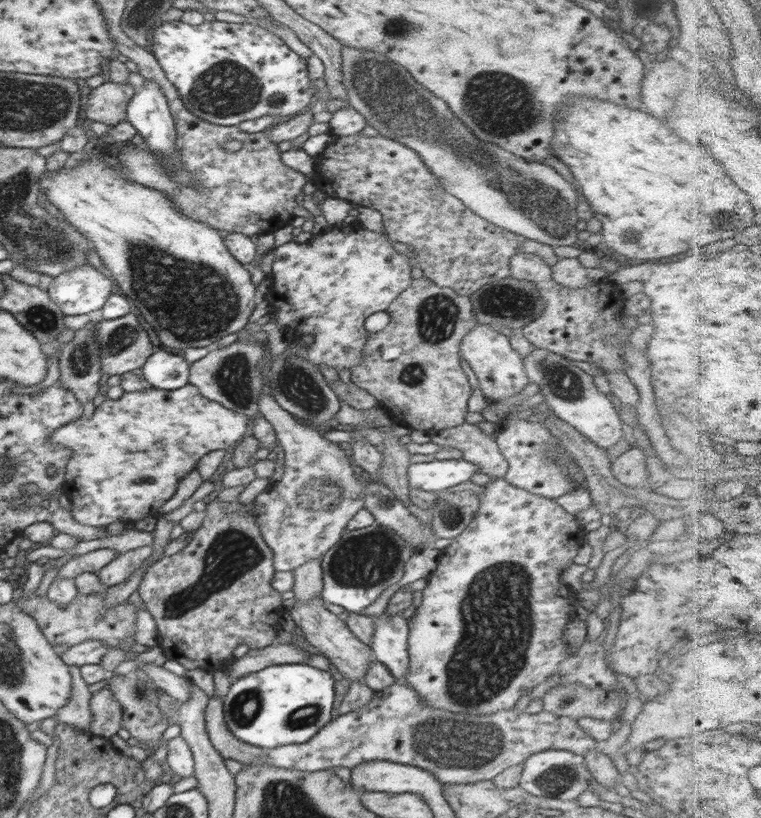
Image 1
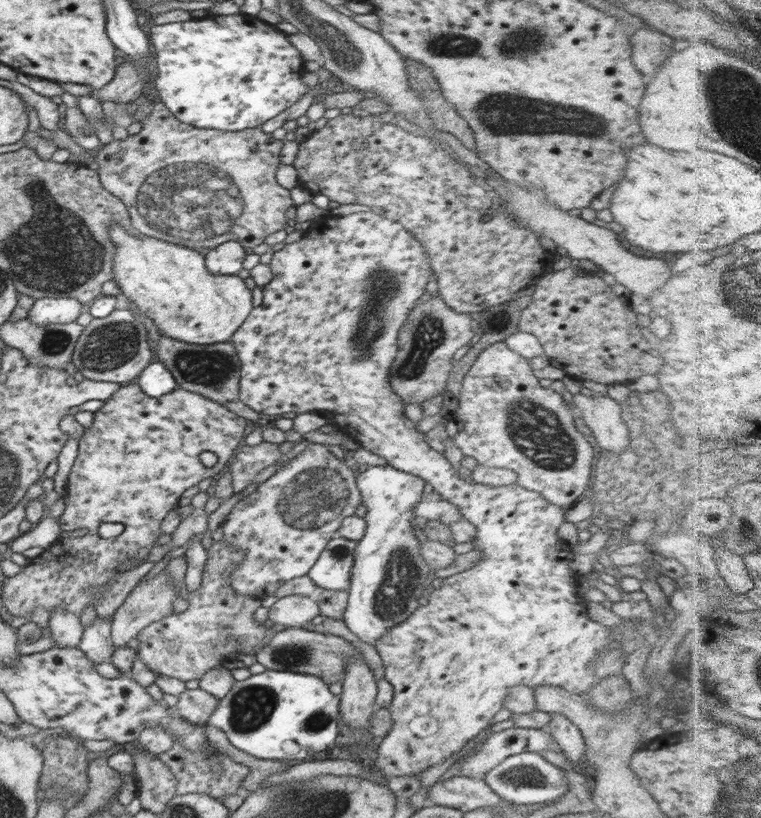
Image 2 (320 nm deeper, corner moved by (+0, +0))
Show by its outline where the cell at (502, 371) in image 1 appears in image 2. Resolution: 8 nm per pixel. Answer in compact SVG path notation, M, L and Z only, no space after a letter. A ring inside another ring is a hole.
M504 341L488 345L476 358L462 381L457 397L458 408L451 420L462 421L464 429L451 437L462 454L472 456L477 464L507 468L517 474L517 484L531 491L539 492L552 504L569 507L586 496L591 482L592 462L598 456L598 449L592 439L587 438L574 426L578 415L564 401L560 393L550 387L542 387L532 373L529 359L512 352Z

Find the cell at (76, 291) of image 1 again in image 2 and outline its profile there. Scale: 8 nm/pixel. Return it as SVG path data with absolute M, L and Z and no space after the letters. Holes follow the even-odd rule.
M75 297L35 299L28 317L30 321L34 321L34 325L38 326L70 324L76 322L83 305Z

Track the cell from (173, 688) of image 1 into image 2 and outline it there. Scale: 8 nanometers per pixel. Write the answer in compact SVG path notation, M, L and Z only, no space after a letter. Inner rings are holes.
M186 689L177 696L178 704L174 707L182 719L194 724L205 725L219 703L219 698L209 692L196 689Z

